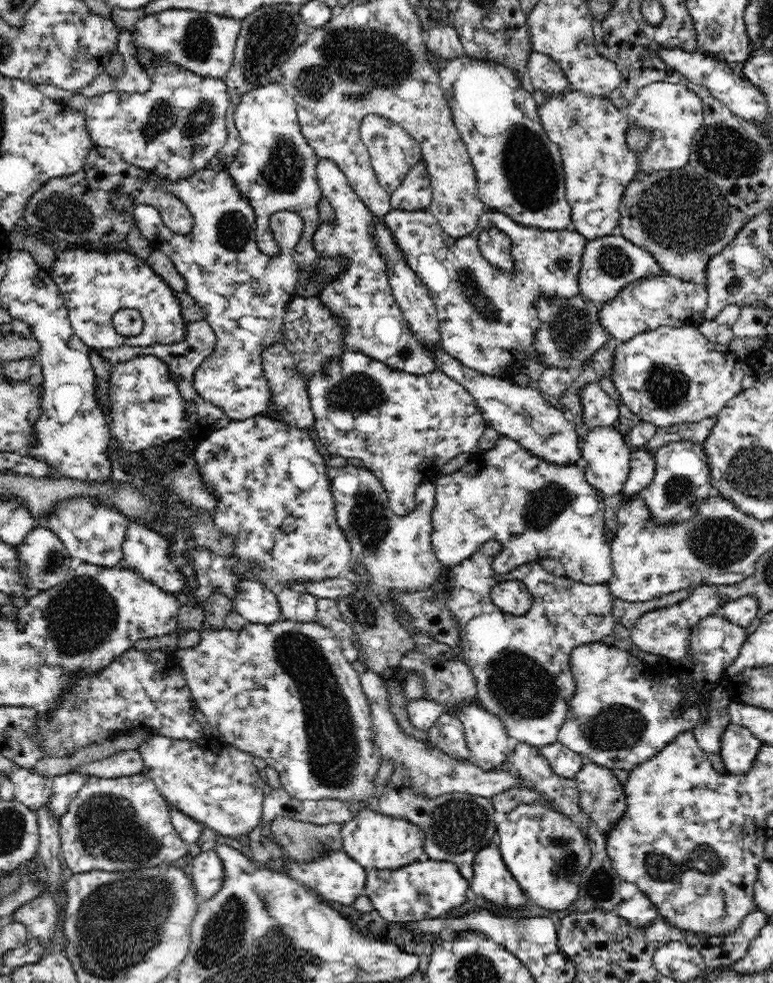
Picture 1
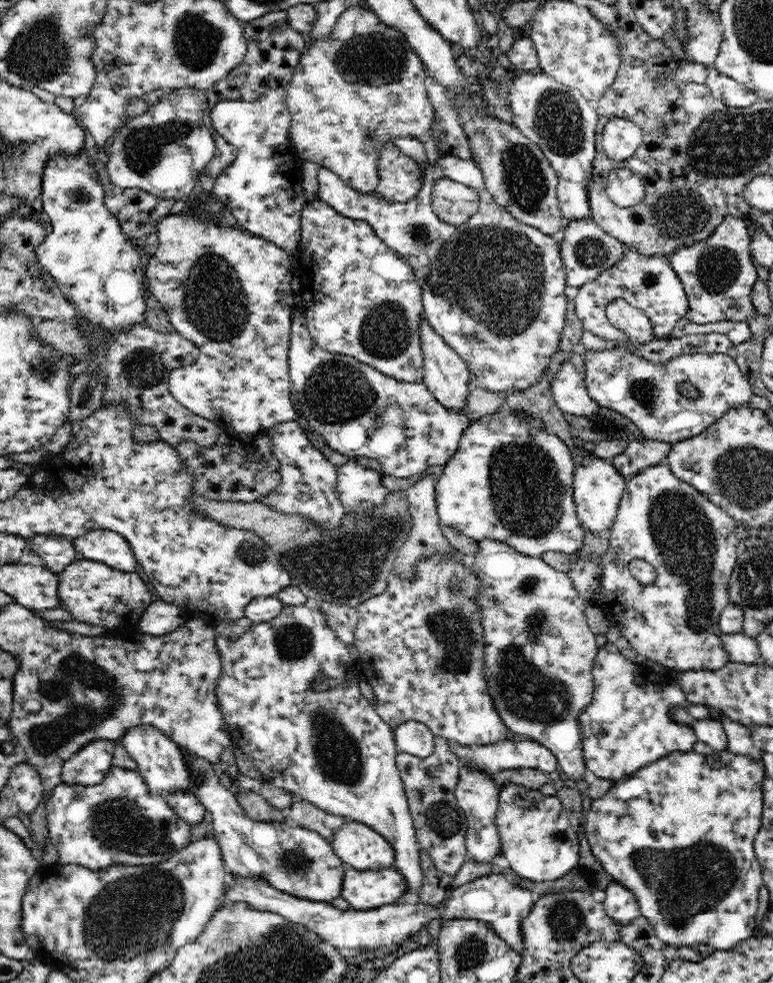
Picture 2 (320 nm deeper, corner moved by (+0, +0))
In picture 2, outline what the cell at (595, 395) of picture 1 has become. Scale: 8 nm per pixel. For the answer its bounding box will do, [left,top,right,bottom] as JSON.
[551,360,602,417]

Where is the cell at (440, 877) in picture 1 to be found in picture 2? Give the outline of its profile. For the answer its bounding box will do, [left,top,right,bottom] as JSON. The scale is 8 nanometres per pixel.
[340,867,408,910]

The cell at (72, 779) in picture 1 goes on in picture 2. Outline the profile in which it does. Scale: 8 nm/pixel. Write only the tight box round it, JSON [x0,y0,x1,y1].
[62,742,115,786]

